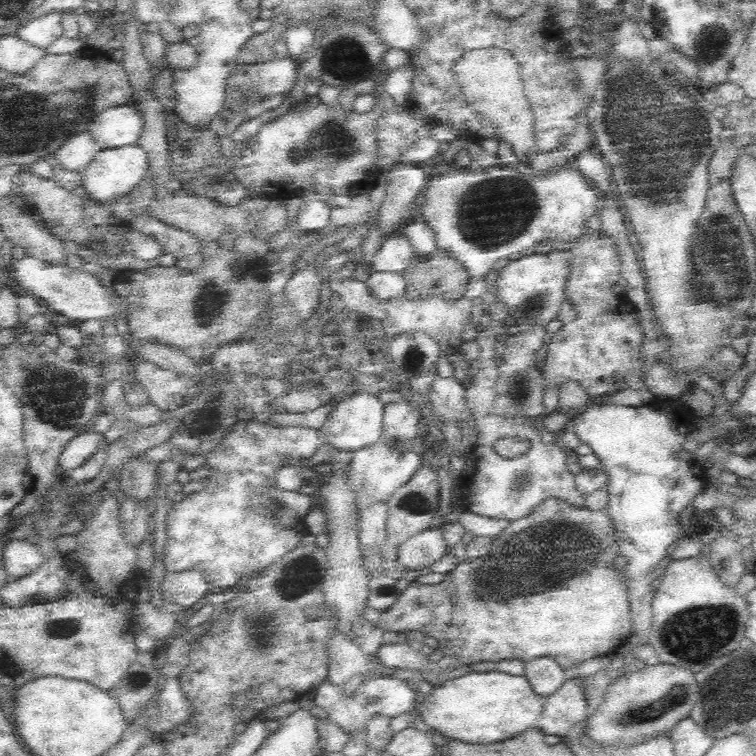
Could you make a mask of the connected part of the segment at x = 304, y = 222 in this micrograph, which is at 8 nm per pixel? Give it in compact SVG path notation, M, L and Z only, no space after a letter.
M312 194L300 204L300 212L296 218L296 228L302 234L312 234L312 232L324 232L328 230L330 224L330 206L322 200L316 200Z

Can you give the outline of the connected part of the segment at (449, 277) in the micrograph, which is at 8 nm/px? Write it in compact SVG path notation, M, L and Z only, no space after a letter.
M434 250L430 256L414 256L402 276L406 278L406 298L414 302L428 298L460 300L470 282L466 268L444 250Z

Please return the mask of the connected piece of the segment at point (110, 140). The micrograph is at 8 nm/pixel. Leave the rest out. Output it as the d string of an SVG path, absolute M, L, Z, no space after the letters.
M130 106L108 108L88 124L88 132L100 148L122 148L138 142L142 132L140 110Z

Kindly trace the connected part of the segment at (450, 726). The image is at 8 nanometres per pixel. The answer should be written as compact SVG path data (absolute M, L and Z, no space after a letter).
M468 672L464 676L452 676L448 682L434 686L430 694L426 694L424 702L416 706L418 716L436 732L446 738L472 742L472 744L496 744L498 740L508 740L526 732L526 728L536 728L538 718L544 708L544 698L540 698L526 676L508 676L504 672Z

